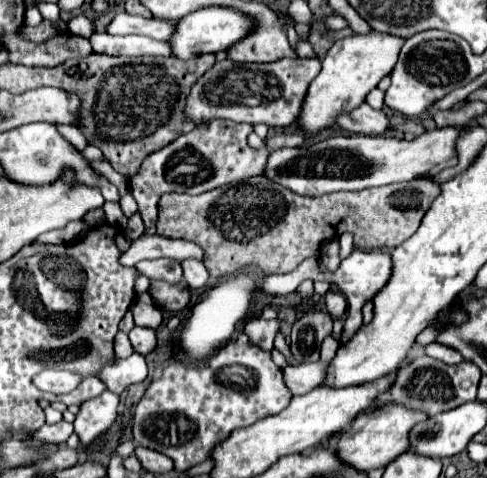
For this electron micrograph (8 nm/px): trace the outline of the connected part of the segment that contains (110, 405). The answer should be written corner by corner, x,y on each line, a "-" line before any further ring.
103,391
95,399
89,399
81,405
73,423
81,443
93,441
99,433
113,425
113,421
117,419
117,405
119,397
109,391

